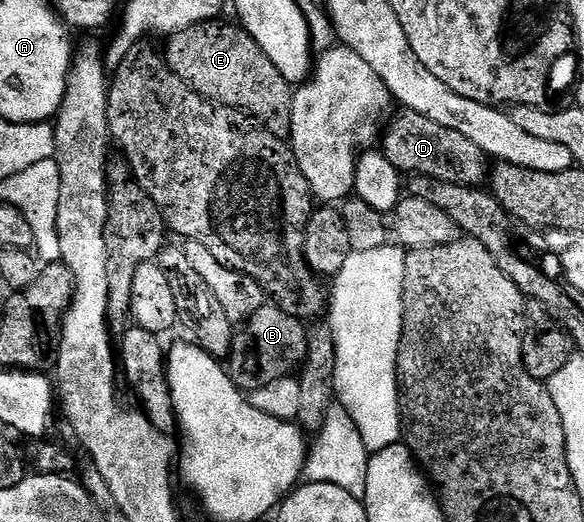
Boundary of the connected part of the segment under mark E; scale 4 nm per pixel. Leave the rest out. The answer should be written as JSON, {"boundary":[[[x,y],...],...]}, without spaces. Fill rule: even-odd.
{"boundary":[[[226,20],[201,22],[192,28],[169,35],[165,39],[164,57],[170,70],[191,90],[220,106],[230,106],[257,118],[279,138],[290,136],[292,124],[292,83],[280,76],[280,68],[264,56],[260,44],[252,40],[241,25],[229,26]]]}

